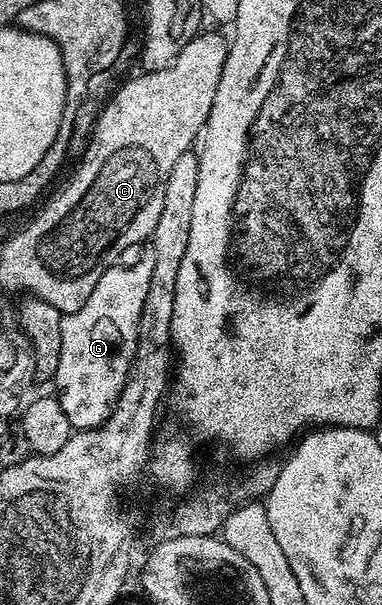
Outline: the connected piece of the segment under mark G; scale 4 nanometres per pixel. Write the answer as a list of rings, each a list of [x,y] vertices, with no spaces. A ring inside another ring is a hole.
[[[145,247],[141,251],[130,265],[112,265],[99,279],[99,283],[95,283],[95,291],[87,295],[87,303],[83,303],[79,311],[66,313],[61,318],[63,343],[59,351],[59,367],[55,378],[55,399],[63,407],[74,430],[97,429],[108,420],[117,408],[117,400],[129,378],[129,369],[137,354],[139,319],[143,315],[143,303],[147,299],[147,289],[151,287],[151,271],[155,267],[152,248]]]

